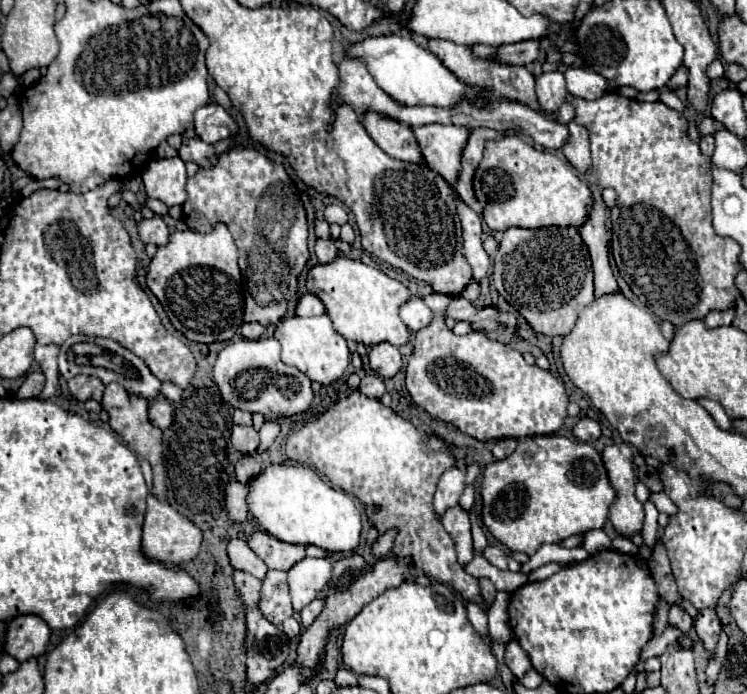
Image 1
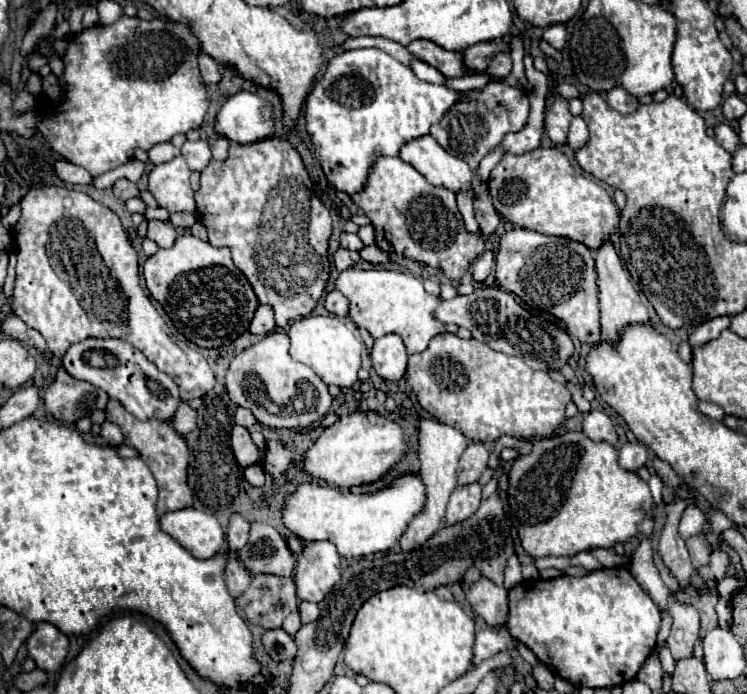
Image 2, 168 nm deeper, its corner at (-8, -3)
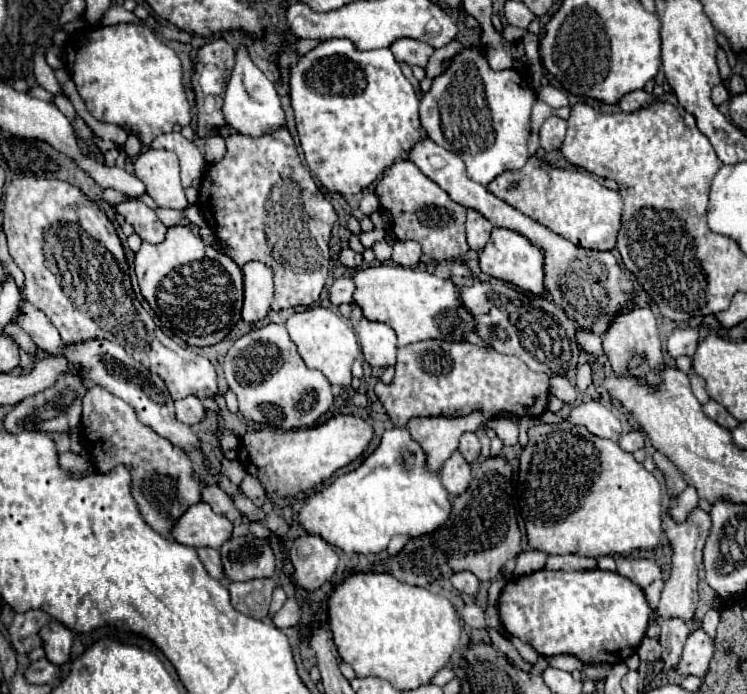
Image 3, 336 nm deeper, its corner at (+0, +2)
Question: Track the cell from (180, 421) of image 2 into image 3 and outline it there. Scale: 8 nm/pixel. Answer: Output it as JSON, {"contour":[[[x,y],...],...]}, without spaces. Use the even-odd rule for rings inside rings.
{"contour":[[[188,396],[188,398],[182,398],[182,400],[176,400],[176,418],[188,426],[196,424],[202,420],[204,416],[204,406],[202,402],[196,398],[196,396]]]}

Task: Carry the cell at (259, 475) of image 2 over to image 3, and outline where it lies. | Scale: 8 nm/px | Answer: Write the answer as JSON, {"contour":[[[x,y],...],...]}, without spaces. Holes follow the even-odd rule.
{"contour":[[[224,458],[222,460],[222,470],[230,478],[230,482],[234,482],[234,484],[240,484],[244,480],[244,476],[246,476],[246,470],[238,460],[226,460]]]}

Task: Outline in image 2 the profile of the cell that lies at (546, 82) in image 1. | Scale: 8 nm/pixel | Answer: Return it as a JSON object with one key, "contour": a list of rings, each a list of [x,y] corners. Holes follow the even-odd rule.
{"contour":[[[556,95],[554,105],[546,111],[546,133],[556,145],[564,145],[568,141],[568,127],[570,127],[572,113],[568,111],[568,99]]]}

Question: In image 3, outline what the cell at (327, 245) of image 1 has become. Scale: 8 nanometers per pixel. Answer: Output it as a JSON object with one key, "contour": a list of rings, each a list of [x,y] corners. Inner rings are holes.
{"contour":[[[344,248],[344,250],[340,252],[340,262],[342,262],[346,268],[350,268],[350,270],[360,268],[360,266],[362,266],[362,254],[358,254],[358,252],[350,250],[350,248]]]}

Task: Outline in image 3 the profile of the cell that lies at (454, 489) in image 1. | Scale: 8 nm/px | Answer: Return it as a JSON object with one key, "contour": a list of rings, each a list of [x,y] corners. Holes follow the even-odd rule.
{"contour":[[[466,432],[462,438],[460,438],[460,446],[458,446],[458,452],[464,456],[464,460],[468,464],[476,462],[480,458],[480,440],[474,432]]]}

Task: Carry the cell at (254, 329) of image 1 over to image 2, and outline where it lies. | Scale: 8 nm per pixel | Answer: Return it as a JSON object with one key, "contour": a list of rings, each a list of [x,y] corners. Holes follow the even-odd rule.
{"contour":[[[260,305],[256,309],[256,315],[254,315],[252,323],[250,323],[250,331],[254,335],[260,335],[260,333],[270,333],[274,327],[276,327],[276,323],[274,323],[272,309],[268,305]]]}

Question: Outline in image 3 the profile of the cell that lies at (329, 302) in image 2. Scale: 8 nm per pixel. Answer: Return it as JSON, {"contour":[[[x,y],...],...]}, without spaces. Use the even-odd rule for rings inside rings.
{"contour":[[[338,278],[334,280],[334,284],[330,286],[330,302],[334,306],[340,306],[344,302],[352,302],[352,292],[354,292],[354,284],[350,278]]]}

